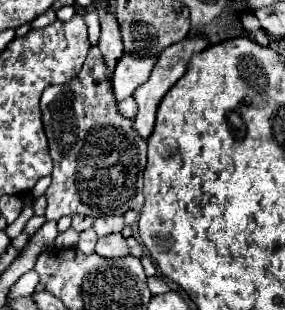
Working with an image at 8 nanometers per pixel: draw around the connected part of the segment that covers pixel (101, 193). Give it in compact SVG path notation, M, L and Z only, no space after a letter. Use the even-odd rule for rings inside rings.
M96 45L88 49L84 67L82 71L78 71L76 79L68 81L66 85L50 85L44 89L40 99L40 111L42 111L42 123L48 137L48 145L50 145L50 155L54 161L52 183L44 193L48 201L46 215L44 215L46 221L50 219L58 221L64 215L76 215L76 213L102 217L102 215L124 215L130 209L134 211L142 209L142 203L144 203L142 173L146 167L146 141L140 139L140 135L136 135L136 129L132 127L132 119L120 115L118 101L108 81L104 55L100 55L100 49ZM60 133L72 133L72 143L62 145Z

